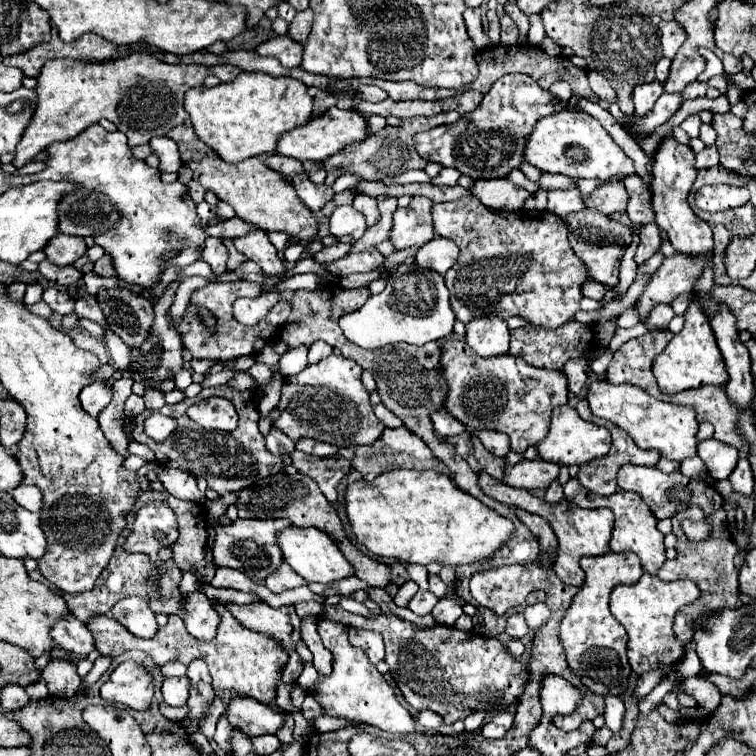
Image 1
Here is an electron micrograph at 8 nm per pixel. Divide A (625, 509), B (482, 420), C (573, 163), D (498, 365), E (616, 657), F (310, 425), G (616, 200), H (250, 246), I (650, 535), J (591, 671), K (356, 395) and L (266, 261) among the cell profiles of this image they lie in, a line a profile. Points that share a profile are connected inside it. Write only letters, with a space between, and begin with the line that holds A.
A I
B D
C
E J
F K
G
H L

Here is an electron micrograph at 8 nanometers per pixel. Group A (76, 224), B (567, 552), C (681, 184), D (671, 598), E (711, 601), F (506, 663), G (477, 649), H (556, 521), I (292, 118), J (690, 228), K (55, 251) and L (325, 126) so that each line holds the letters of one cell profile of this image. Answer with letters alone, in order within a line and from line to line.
A
B H
C J
D
E
F G
I
K
L

